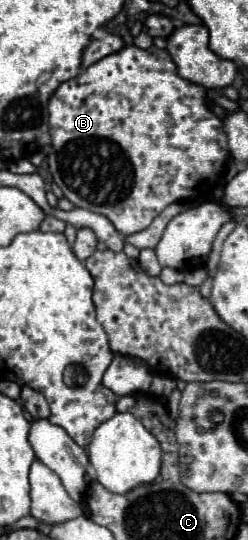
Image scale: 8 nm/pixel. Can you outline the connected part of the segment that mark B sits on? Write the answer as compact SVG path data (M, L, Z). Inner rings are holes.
M126 45L118 53L112 53L104 59L96 61L94 65L86 67L78 77L60 83L60 87L50 97L48 111L50 111L50 137L52 137L52 151L48 155L48 167L50 167L54 181L58 183L58 187L62 189L62 193L68 201L72 201L76 207L82 207L82 209L88 209L92 213L100 213L100 215L108 217L112 221L112 225L122 235L132 235L132 233L146 229L154 221L154 217L158 217L170 203L188 199L190 191L196 189L196 185L200 183L200 177L204 173L212 173L212 171L218 173L228 161L228 139L224 133L222 119L218 119L210 109L208 91L178 75L176 65L174 65L174 61L166 49L158 49L158 47L140 49L136 45Z

